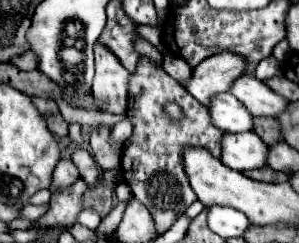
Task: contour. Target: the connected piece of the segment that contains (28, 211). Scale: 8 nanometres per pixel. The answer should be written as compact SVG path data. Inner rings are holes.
M44 203L44 205L24 205L22 207L22 219L30 219L30 221L36 221L36 219L40 219L46 211L48 211L48 203Z

